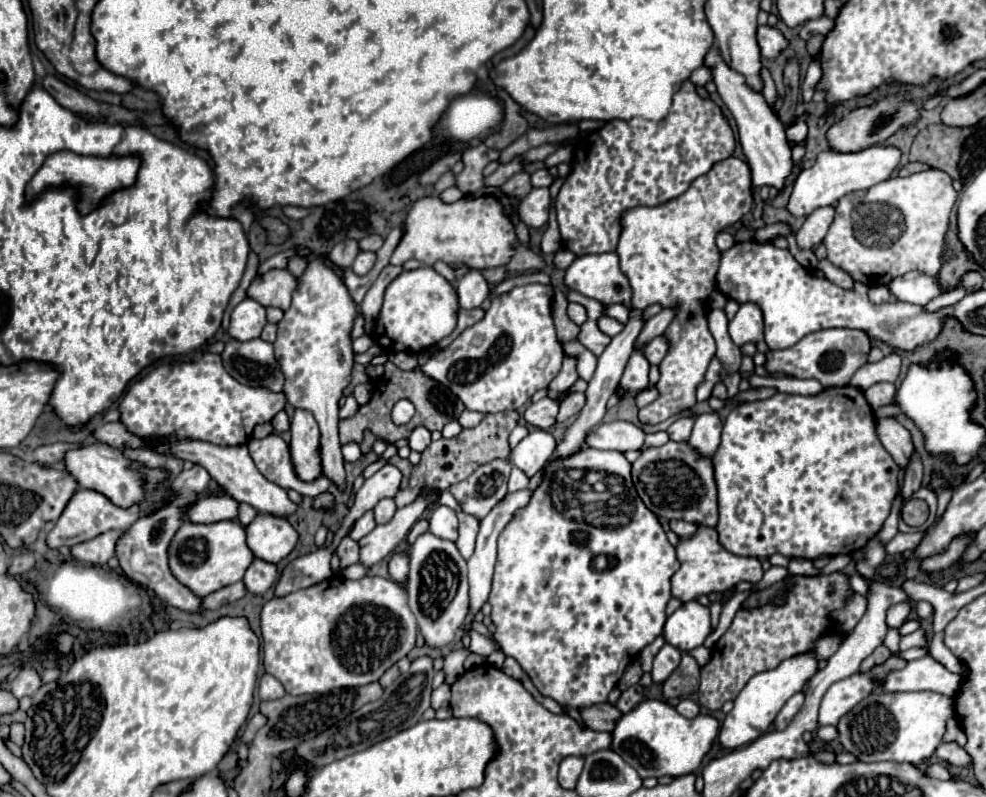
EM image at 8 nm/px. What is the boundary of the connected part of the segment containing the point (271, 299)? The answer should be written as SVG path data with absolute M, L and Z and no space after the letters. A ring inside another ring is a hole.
M271 269L261 277L255 277L247 297L257 299L265 307L279 307L283 311L291 305L291 293L297 289L299 279L287 269Z

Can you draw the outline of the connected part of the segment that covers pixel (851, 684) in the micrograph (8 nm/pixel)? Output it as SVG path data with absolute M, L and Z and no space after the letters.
M889 657L887 663L881 667L875 667L871 673L855 673L847 679L841 679L829 687L825 693L821 707L819 707L819 725L837 725L841 715L851 711L865 695L871 693L871 689L885 677L887 671L901 669L905 665L899 657Z

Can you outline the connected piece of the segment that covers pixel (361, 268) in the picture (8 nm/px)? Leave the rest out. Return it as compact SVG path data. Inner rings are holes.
M361 251L361 253L357 255L355 263L353 263L353 273L357 273L357 275L367 275L367 273L373 269L375 259L377 259L375 253L371 253L371 251Z

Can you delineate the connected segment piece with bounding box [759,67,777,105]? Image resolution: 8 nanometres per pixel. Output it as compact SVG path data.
M763 67L761 69L761 73L759 73L759 77L761 77L761 81L763 81L763 97L765 97L765 101L769 103L769 105L773 105L775 103L775 99L777 99L777 91L775 91L775 83L773 83L773 79L771 79L771 75L769 75L769 71Z

